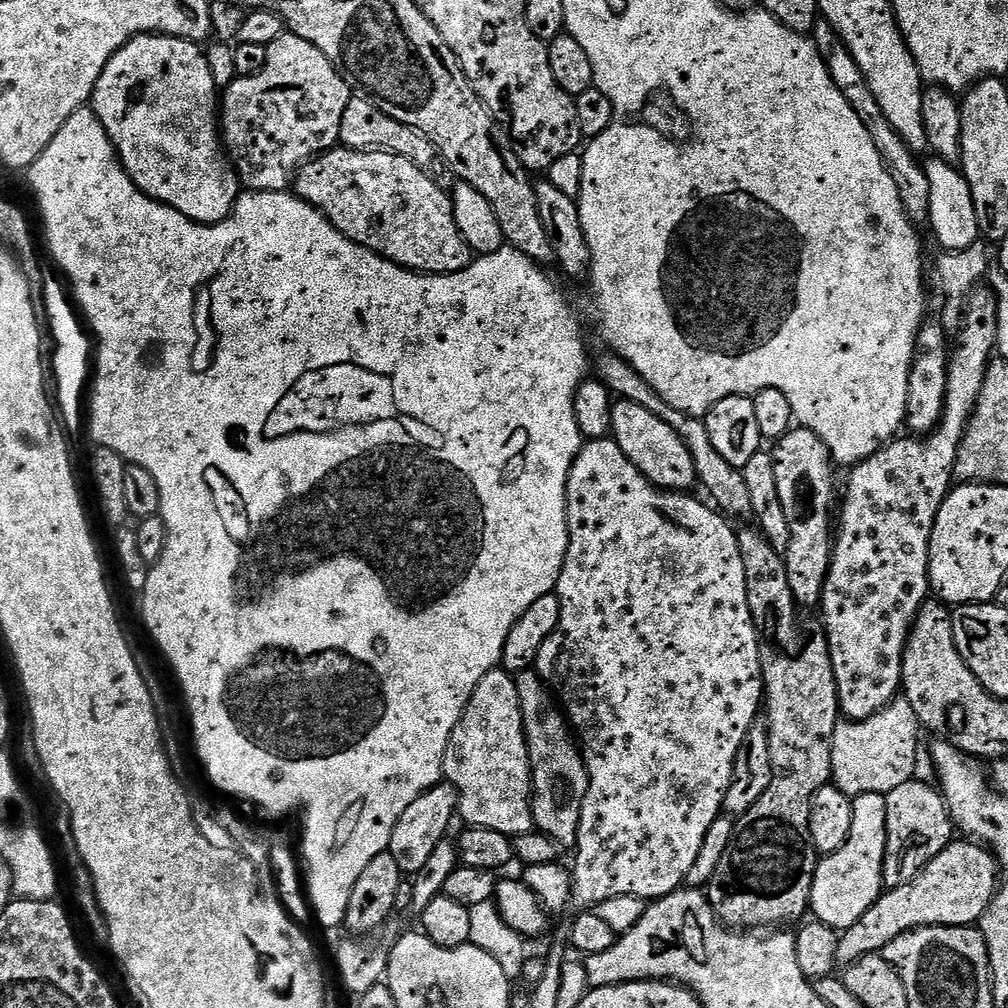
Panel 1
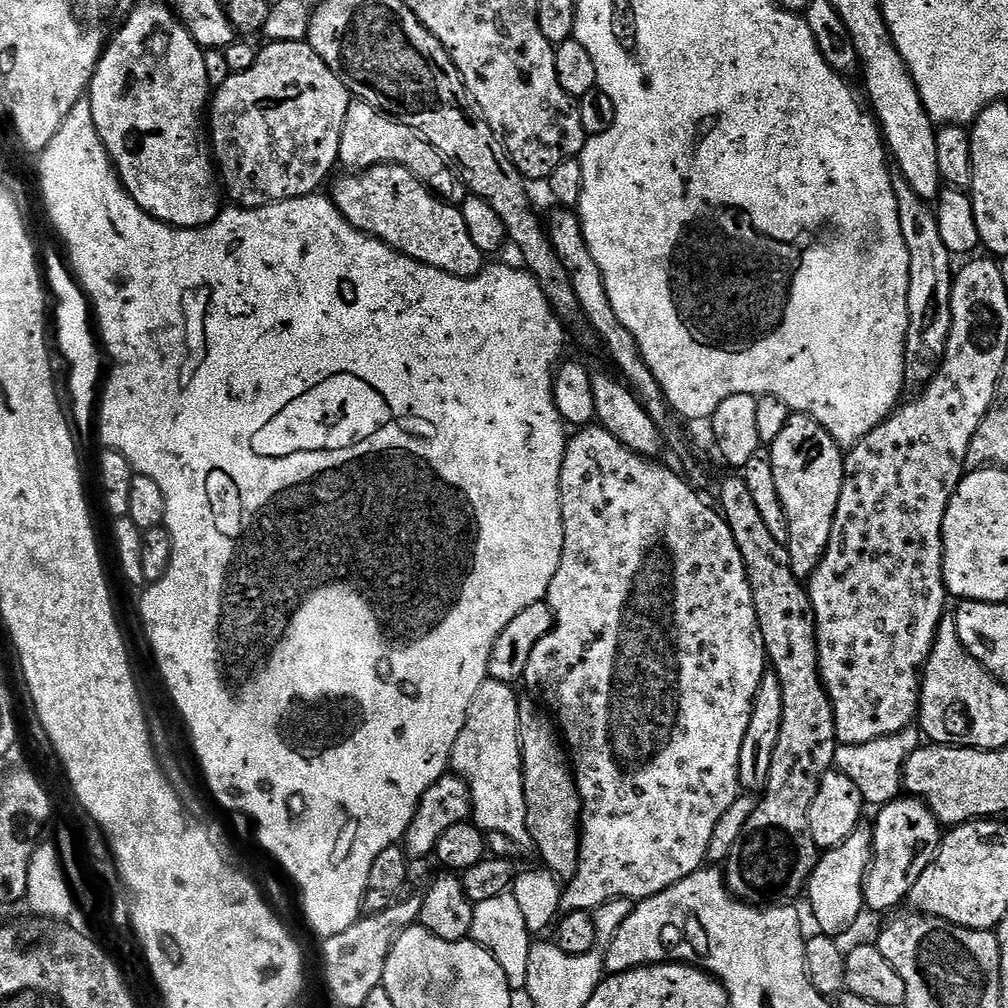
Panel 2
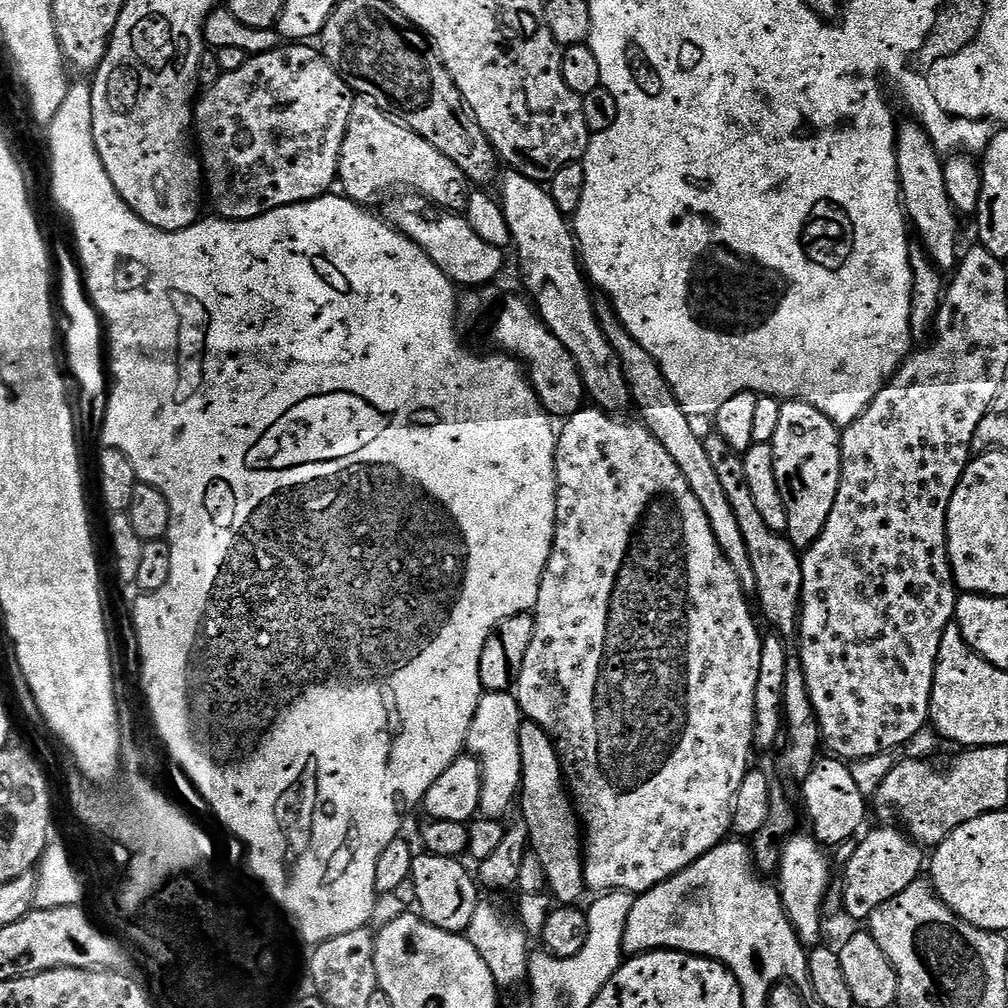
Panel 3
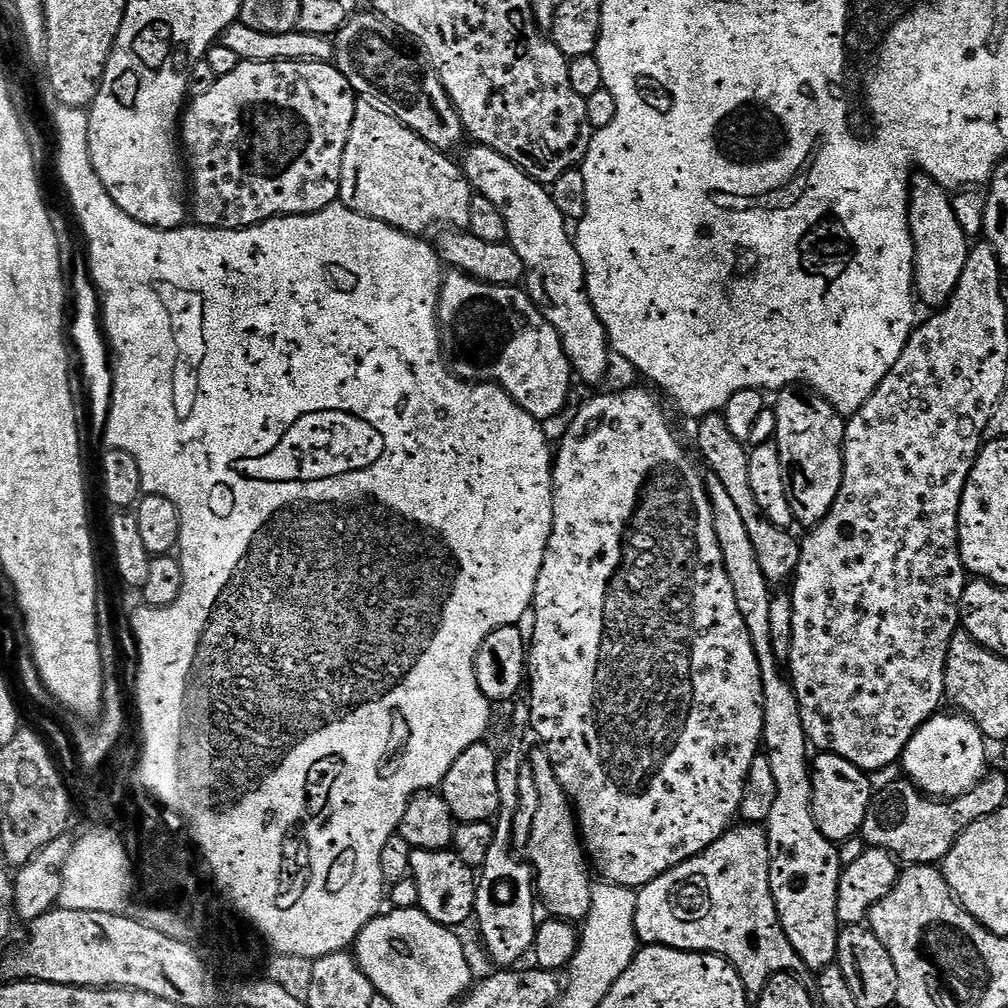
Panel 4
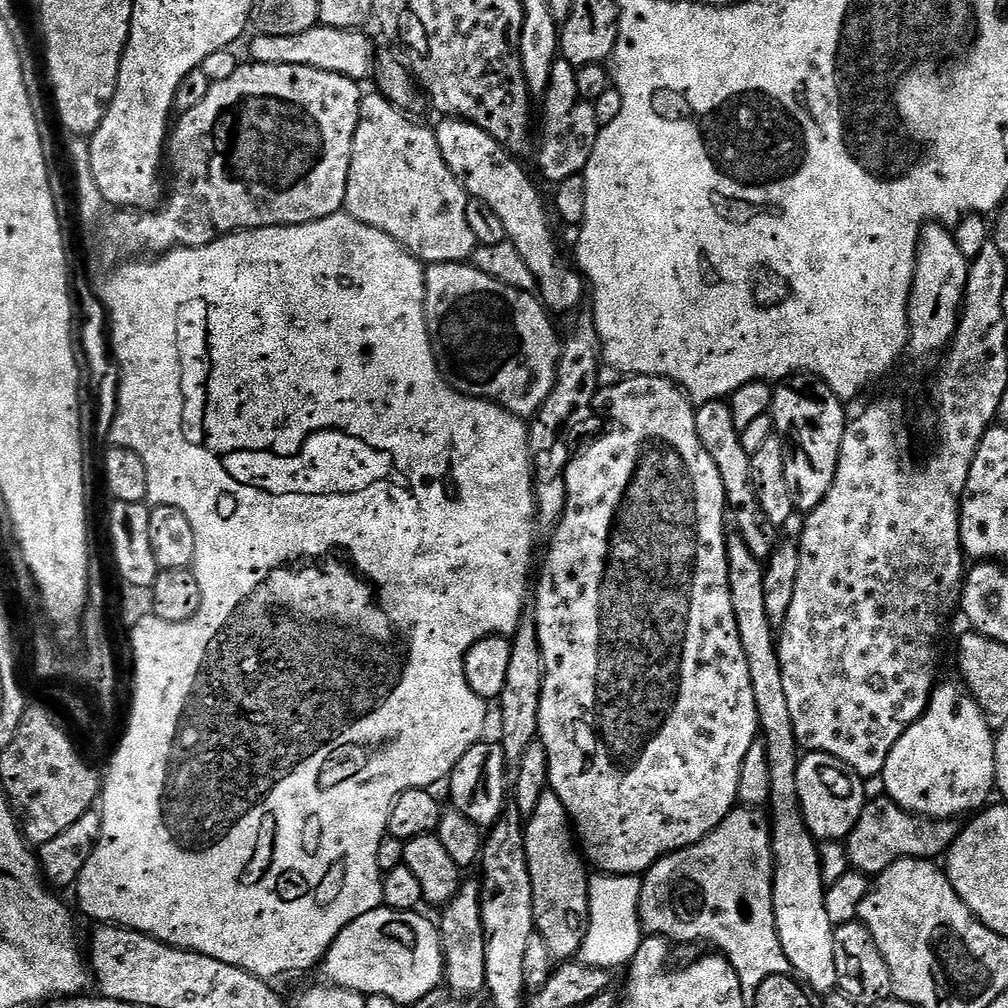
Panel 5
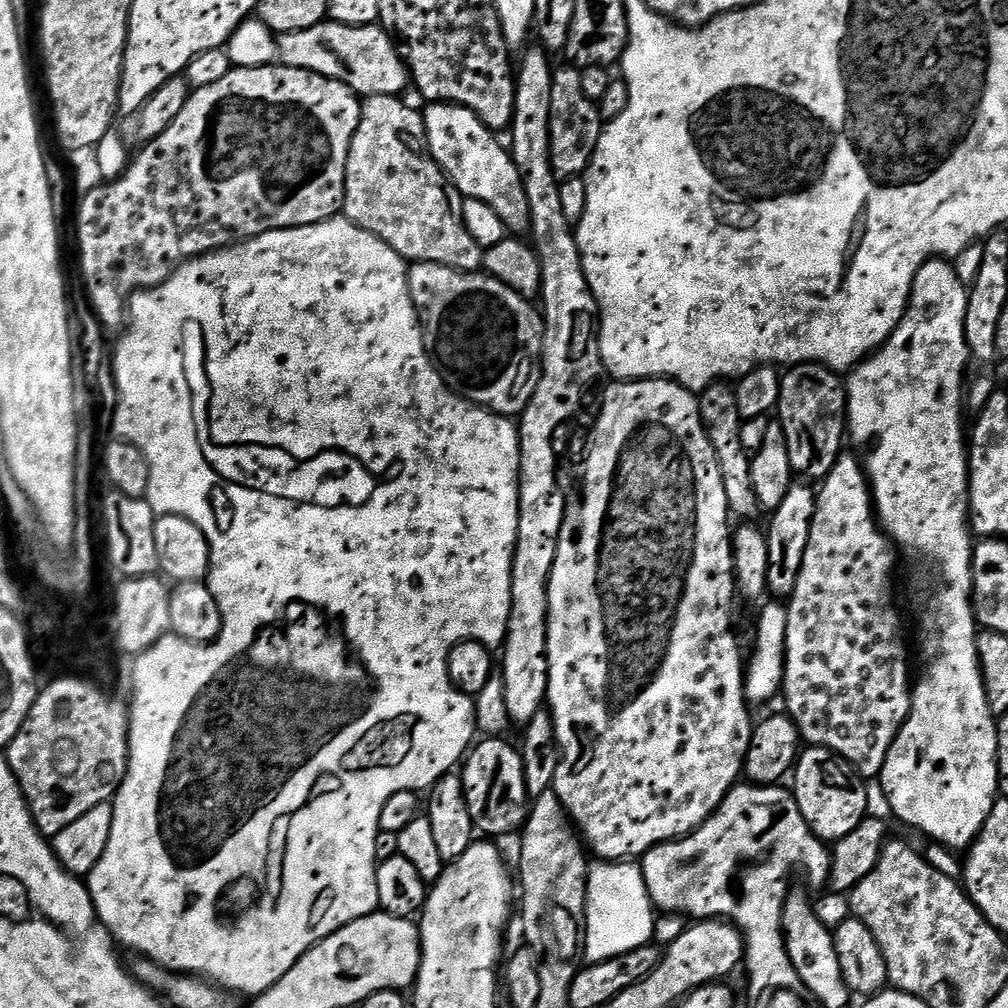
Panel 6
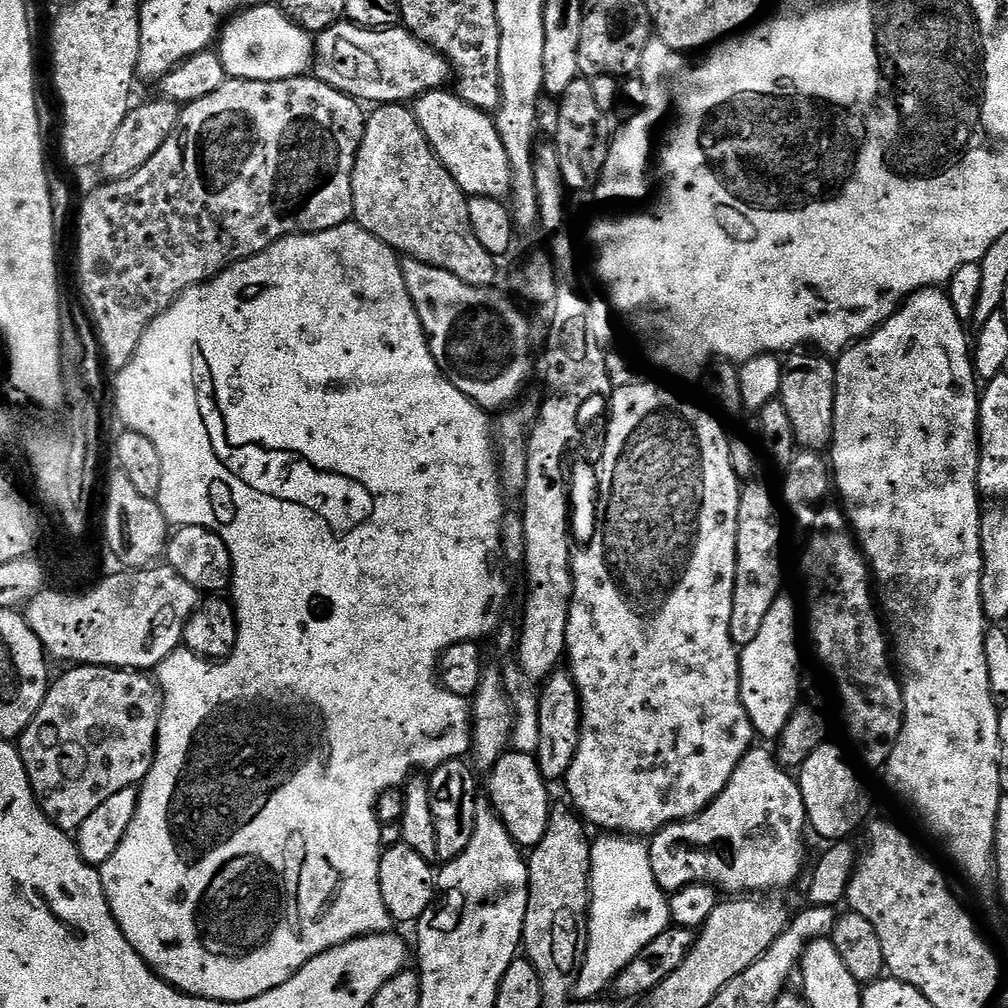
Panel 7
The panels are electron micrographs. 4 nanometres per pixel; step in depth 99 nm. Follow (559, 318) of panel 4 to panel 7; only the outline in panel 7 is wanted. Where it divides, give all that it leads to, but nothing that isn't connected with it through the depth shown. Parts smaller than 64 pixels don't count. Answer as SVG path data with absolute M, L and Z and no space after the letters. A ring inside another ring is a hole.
M452 90L425 92L415 101L414 111L432 153L442 162L454 182L458 182L465 196L504 200L511 193L512 171L502 140L498 138L496 121L489 113L470 106Z

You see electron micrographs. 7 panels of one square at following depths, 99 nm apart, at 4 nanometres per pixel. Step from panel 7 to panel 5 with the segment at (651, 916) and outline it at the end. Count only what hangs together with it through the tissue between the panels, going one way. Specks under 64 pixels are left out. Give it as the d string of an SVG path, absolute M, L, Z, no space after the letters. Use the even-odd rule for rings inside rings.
M596 874L588 882L588 933L584 945L579 950L583 963L595 968L615 970L631 965L636 951L642 947L642 929L640 927L640 876L610 876Z

